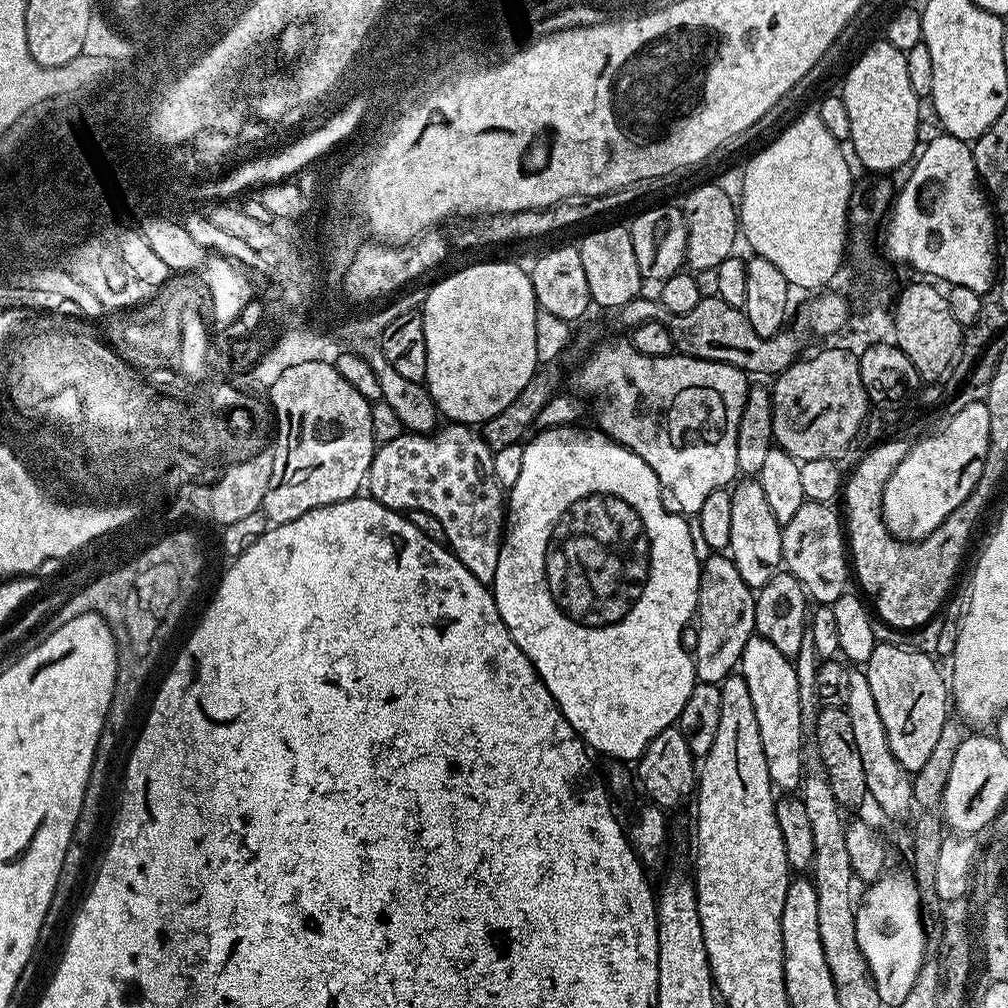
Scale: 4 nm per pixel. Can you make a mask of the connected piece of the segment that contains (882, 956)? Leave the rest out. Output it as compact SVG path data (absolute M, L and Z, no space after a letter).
M891 872L865 887L868 889L864 892L864 901L860 900L855 909L857 944L884 1006L898 1006L903 1002L926 959L926 927L920 914L920 892L913 873Z

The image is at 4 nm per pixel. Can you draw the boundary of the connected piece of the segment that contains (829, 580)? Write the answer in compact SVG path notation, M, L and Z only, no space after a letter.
M805 499L804 505L786 522L780 529L782 534L782 558L784 559L783 567L808 593L809 597L817 605L830 606L839 596L845 595L849 591L848 580L850 584L850 556L846 551L846 532L842 527L842 516L839 511L836 512L831 503L822 501L812 501Z

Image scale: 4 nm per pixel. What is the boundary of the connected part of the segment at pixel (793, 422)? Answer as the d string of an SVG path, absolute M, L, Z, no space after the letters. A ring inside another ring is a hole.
M824 348L817 356L801 358L775 377L772 393L772 438L775 447L789 452L801 462L812 459L839 458L861 435L869 419L870 401L862 386L860 357L844 348Z

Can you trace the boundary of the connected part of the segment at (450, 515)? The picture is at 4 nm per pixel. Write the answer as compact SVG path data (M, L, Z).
M455 422L445 423L431 434L401 434L392 441L381 443L372 455L368 479L367 495L382 506L395 512L411 514L429 512L442 522L444 540L447 547L478 578L478 582L492 585L494 570L498 570L500 542L504 539L506 527L506 492L495 477L492 447L485 442L483 435L475 427Z

